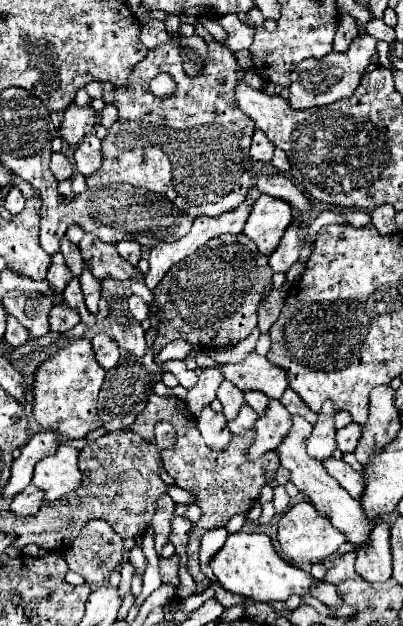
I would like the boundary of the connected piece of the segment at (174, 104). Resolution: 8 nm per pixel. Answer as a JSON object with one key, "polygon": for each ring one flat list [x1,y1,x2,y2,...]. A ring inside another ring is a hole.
{"polygon":[[198,23,196,35,206,39,208,43,208,59,206,67,198,77,188,77,184,71,180,57,180,44,178,41,169,41,150,49,122,87,114,89,114,105,118,109,118,121,108,129,108,135,102,139,102,167,88,177,88,187,104,187,110,183,130,183,134,187,142,187,154,193,160,193,176,205,176,209,188,213,188,217,200,215,222,215,226,211,236,209,248,193,252,185,252,159,250,159,250,141,254,133,254,121,250,121,236,105,234,87,236,79,240,77,240,67,232,53,220,43,216,43,210,33],[158,73,168,73,174,77,178,91,172,99,160,99,154,103,154,95,148,89,148,83]]}

